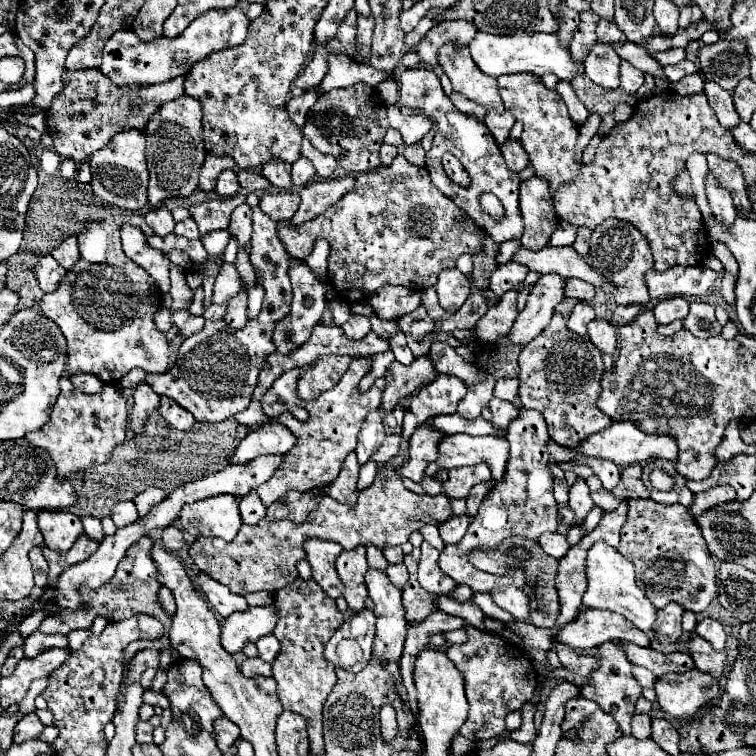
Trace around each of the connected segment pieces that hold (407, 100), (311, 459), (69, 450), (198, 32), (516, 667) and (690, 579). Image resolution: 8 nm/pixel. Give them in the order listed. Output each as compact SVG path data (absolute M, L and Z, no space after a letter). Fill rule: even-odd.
M413 68L413 70L405 70L399 78L399 102L401 106L413 108L417 112L423 112L425 116L429 116L435 122L435 140L433 140L433 148L427 152L427 170L431 176L431 182L447 196L451 198L459 208L463 208L473 222L479 222L479 226L483 226L487 230L487 234L491 234L491 238L495 238L495 242L507 242L507 240L519 240L523 236L523 220L519 214L519 184L521 178L519 174L511 172L501 156L501 150L495 142L495 138L491 138L491 132L487 130L487 126L467 114L461 114L459 110L455 110L455 106L451 104L451 100L445 96L439 76L425 68ZM445 152L451 152L453 156L459 158L459 162L465 166L465 170L471 176L471 186L469 188L461 188L457 184L453 184L447 174L443 172L441 166L441 156ZM483 192L491 192L495 194L503 208L505 208L505 218L503 220L495 220L495 218L487 218L487 214L483 214L483 210L479 210L479 196Z
M371 356L353 358L349 370L343 374L343 378L333 390L327 390L325 394L321 394L317 400L311 400L311 402L301 400L299 406L303 406L309 412L309 422L301 424L299 420L293 418L293 414L283 414L283 418L267 420L267 422L279 422L287 426L291 434L295 434L297 442L287 454L283 454L283 466L279 466L279 470L263 486L255 490L259 492L259 498L265 506L273 504L287 490L305 492L315 486L327 486L337 478L345 456L355 452L357 434L361 430L365 416L371 410L377 410L381 406L381 390L377 388L369 392L359 390L359 382L369 372L369 368L371 368Z
M61 378L61 394L51 410L51 420L37 432L29 432L25 440L47 450L57 466L59 478L65 480L77 470L103 464L109 458L111 450L123 442L125 424L125 398L113 384L105 384L99 394L83 394L71 384L69 378Z
M231 8L231 10L209 10L207 14L199 16L187 30L175 38L157 38L155 42L143 44L137 40L133 30L119 30L115 32L105 48L103 48L103 64L101 72L115 82L119 88L127 86L151 86L159 82L167 82L177 76L185 76L191 66L211 52L233 48L245 42L247 38L247 28L249 20L241 8Z
M467 626L467 634L469 640L465 644L447 648L447 658L465 678L465 694L469 700L469 718L459 734L469 740L487 740L505 734L505 716L513 710L521 710L521 706L531 700L537 686L537 672L525 650L507 642L507 638L473 626Z
M627 500L627 506L629 512L617 550L633 562L637 582L651 598L651 604L661 610L669 602L677 602L683 610L703 612L717 590L715 562L689 508L679 504L663 506L653 500Z

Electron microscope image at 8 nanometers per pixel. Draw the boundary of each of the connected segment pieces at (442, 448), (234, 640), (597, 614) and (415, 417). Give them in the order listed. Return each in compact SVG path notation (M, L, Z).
M469 434L446 435L438 446L438 459L427 466L425 476L433 476L440 469L475 466L485 462L495 482L503 480L509 458L509 442L497 436L469 436Z
M249 608L245 612L235 612L231 614L223 628L221 628L221 646L229 652L241 652L245 644L257 642L261 636L267 636L273 632L277 622L275 608Z
M583 610L573 622L559 628L555 644L565 644L573 650L589 650L611 640L627 640L637 646L649 646L647 634L631 626L627 618L611 610Z
M439 374L433 382L425 384L411 398L409 410L405 412L405 418L403 418L403 432L401 432L403 446L399 446L399 454L395 456L397 466L399 462L403 462L403 458L407 458L407 438L411 438L415 428L421 426L427 418L433 418L439 414L455 414L457 404L465 392L467 392L465 382L461 382L455 376Z

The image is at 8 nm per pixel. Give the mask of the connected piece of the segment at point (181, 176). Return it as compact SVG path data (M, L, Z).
M183 94L177 100L163 104L147 122L146 160L149 166L148 202L159 206L171 196L191 196L197 188L199 170L205 160L203 148L203 126L201 126L201 104Z

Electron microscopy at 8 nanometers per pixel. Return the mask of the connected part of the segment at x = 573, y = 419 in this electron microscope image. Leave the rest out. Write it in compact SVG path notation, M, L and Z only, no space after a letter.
M555 314L551 324L519 354L519 400L525 408L539 410L549 426L549 436L561 446L577 446L597 430L611 426L611 418L597 408L601 392L601 352L587 340L573 334L565 318Z

